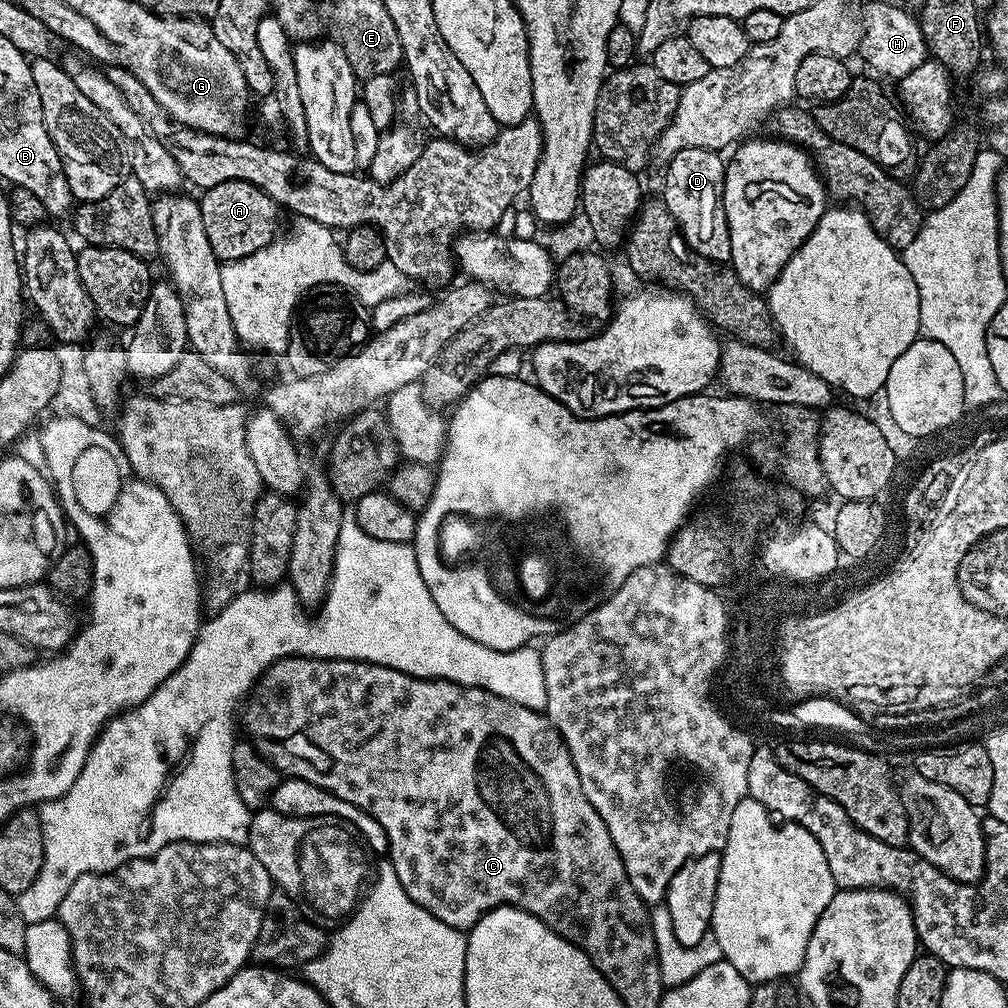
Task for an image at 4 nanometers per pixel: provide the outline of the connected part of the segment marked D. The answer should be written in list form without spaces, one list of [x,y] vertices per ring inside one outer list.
[[[686,149],[675,154],[666,165],[664,176],[664,205],[676,219],[684,241],[693,252],[702,254],[719,264],[728,264],[732,258],[730,230],[724,209],[724,170],[726,160],[719,151]]]

